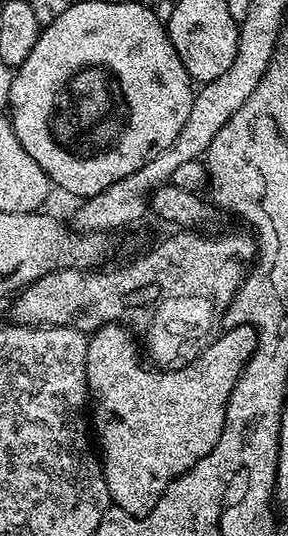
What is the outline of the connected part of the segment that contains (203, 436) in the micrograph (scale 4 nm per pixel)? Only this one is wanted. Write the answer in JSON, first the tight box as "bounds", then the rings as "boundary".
{"bounds":[87,325,259,517],"boundary":[[[102,325],[90,334],[87,388],[90,396],[94,400],[96,397],[100,407],[111,416],[103,425],[101,464],[114,508],[143,517],[153,511],[169,483],[196,465],[201,451],[217,443],[223,430],[227,400],[244,365],[255,353],[259,334],[253,326],[233,326],[219,338],[216,336],[200,357],[192,356],[178,367],[156,371],[142,369],[127,358],[127,341],[115,337],[118,333],[121,333],[120,326]]]}

